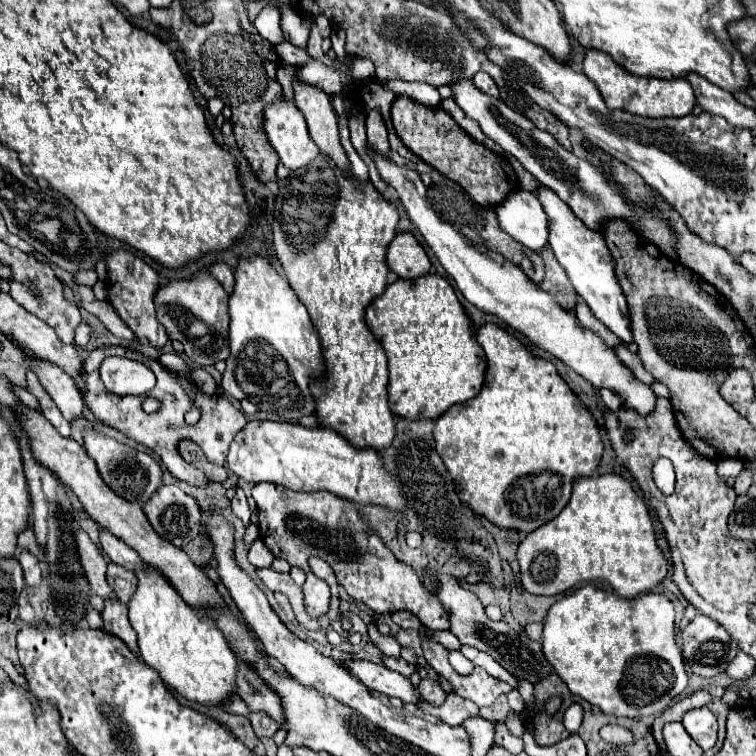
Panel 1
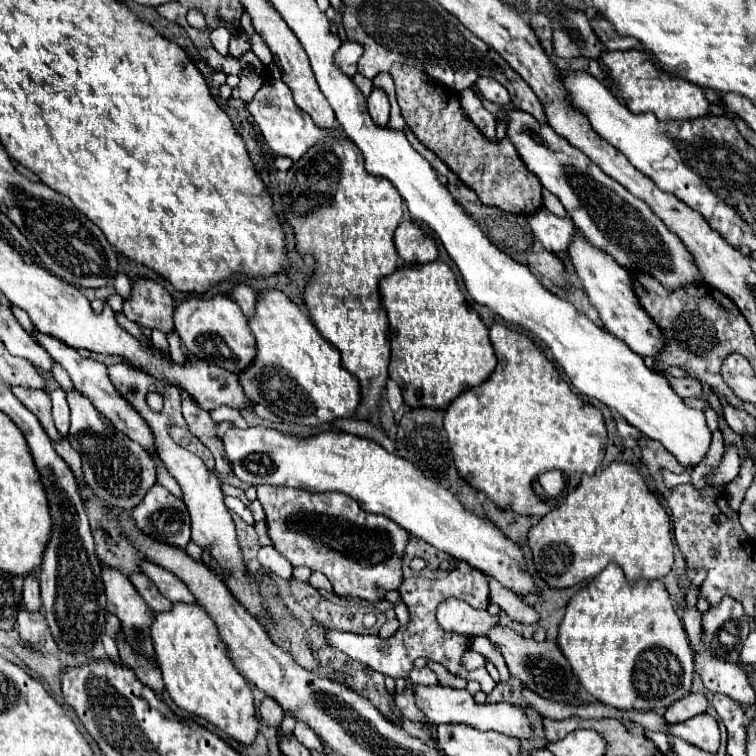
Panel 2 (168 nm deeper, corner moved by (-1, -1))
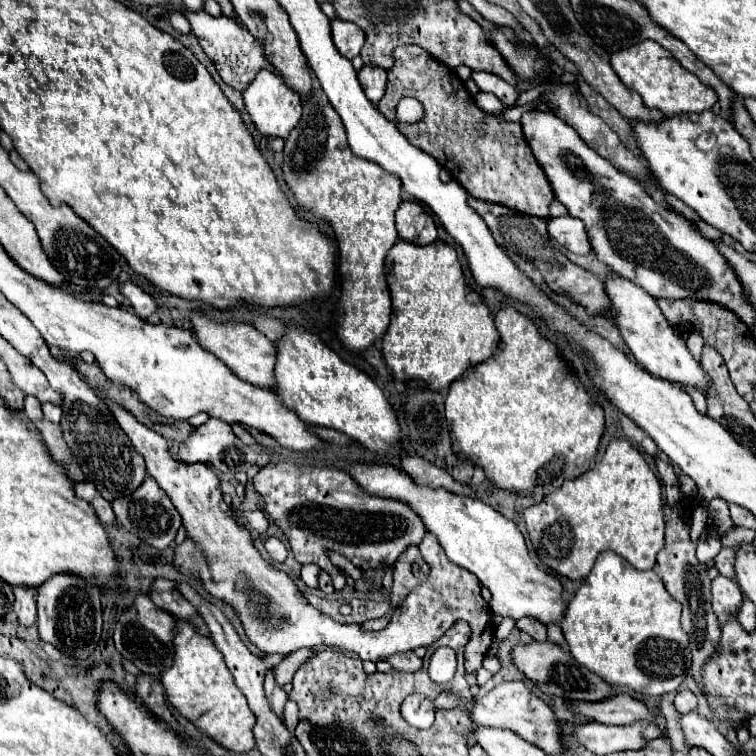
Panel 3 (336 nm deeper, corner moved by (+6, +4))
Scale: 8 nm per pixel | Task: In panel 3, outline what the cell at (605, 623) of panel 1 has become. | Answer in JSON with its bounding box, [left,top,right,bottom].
[560,550,690,698]

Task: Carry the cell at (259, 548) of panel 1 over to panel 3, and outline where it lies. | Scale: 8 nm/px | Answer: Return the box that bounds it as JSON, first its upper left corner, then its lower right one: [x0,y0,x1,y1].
[264,536,288,562]

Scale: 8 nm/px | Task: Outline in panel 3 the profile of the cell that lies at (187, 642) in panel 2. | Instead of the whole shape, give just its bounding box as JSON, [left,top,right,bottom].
[160,620,256,752]

